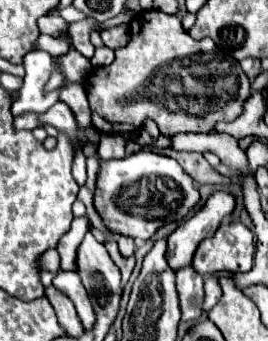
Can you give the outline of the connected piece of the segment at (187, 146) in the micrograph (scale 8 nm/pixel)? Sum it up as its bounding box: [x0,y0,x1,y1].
[172,134,246,168]

